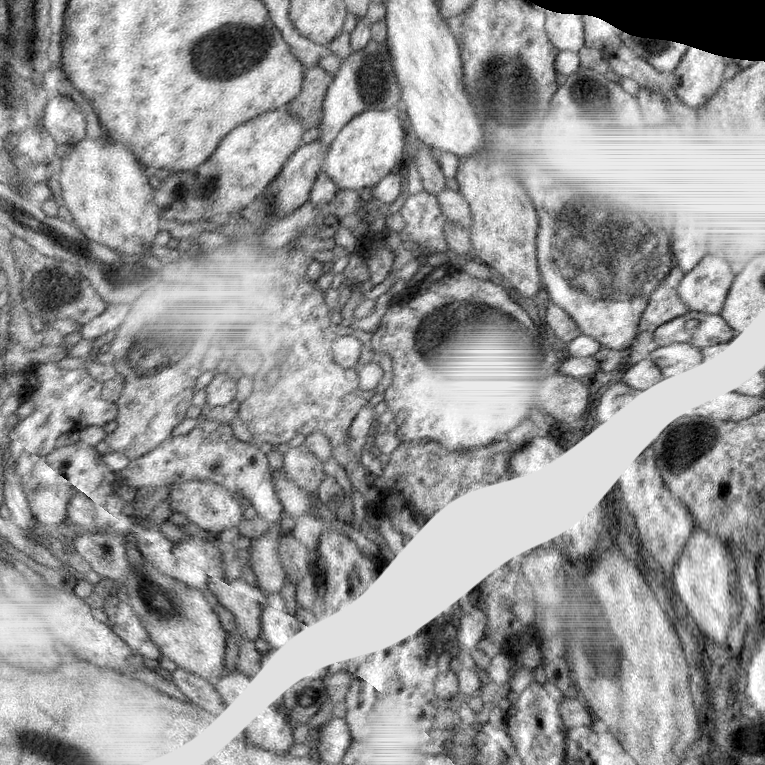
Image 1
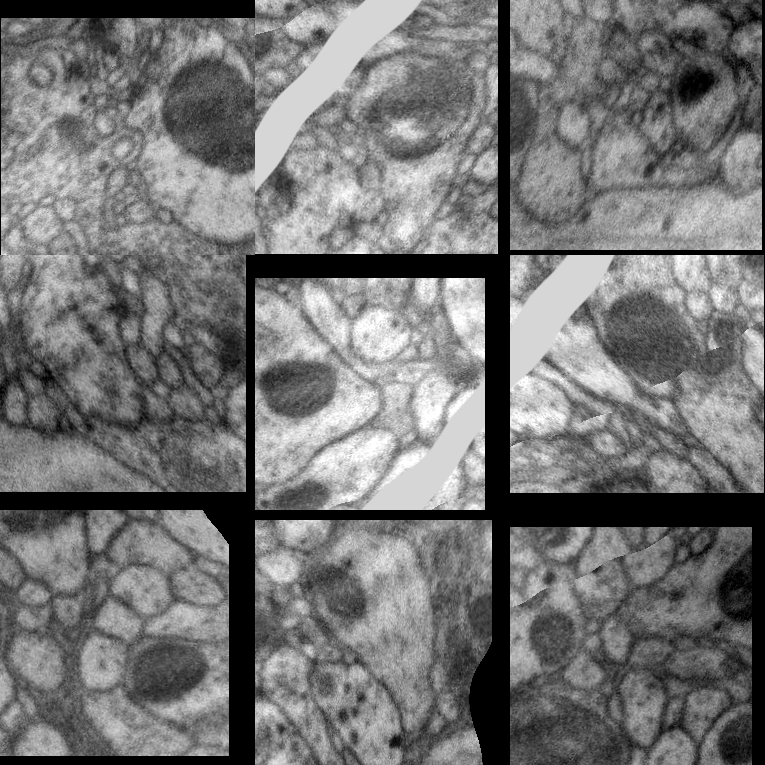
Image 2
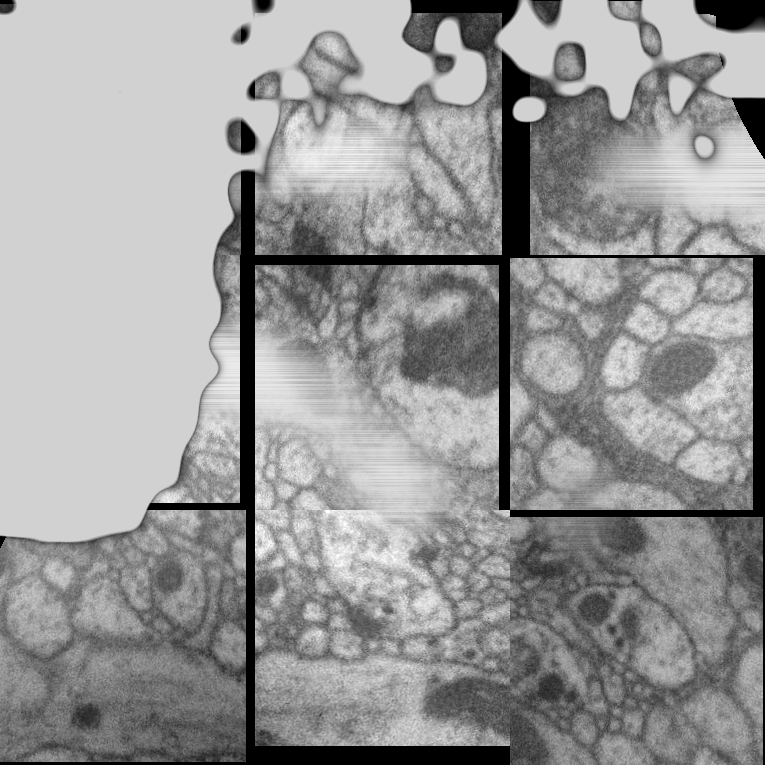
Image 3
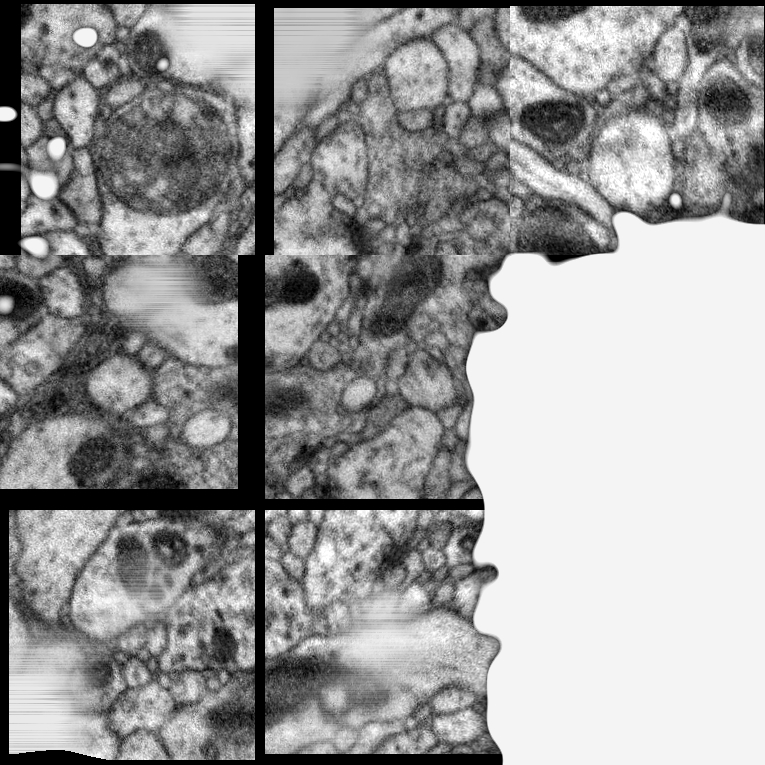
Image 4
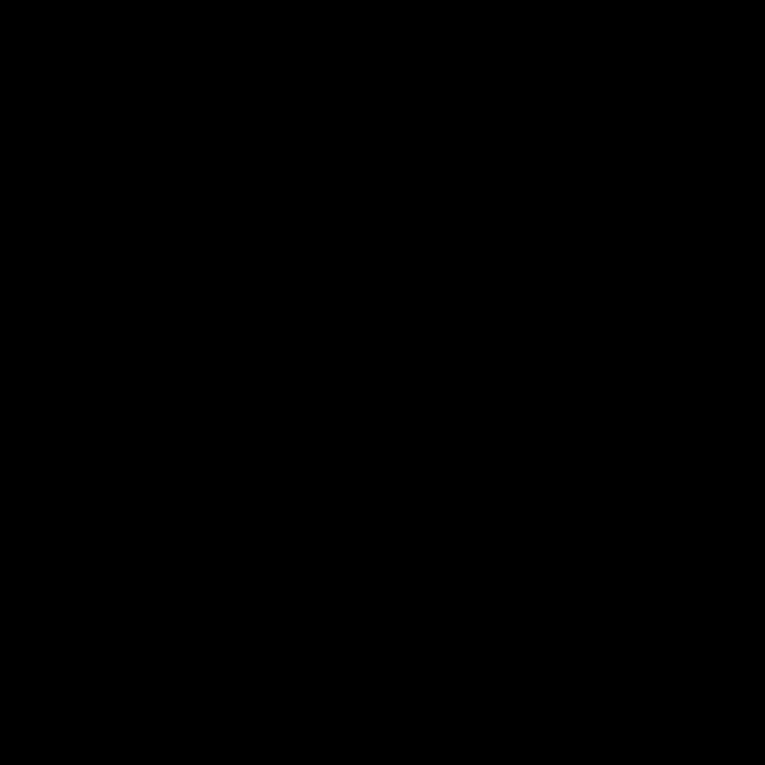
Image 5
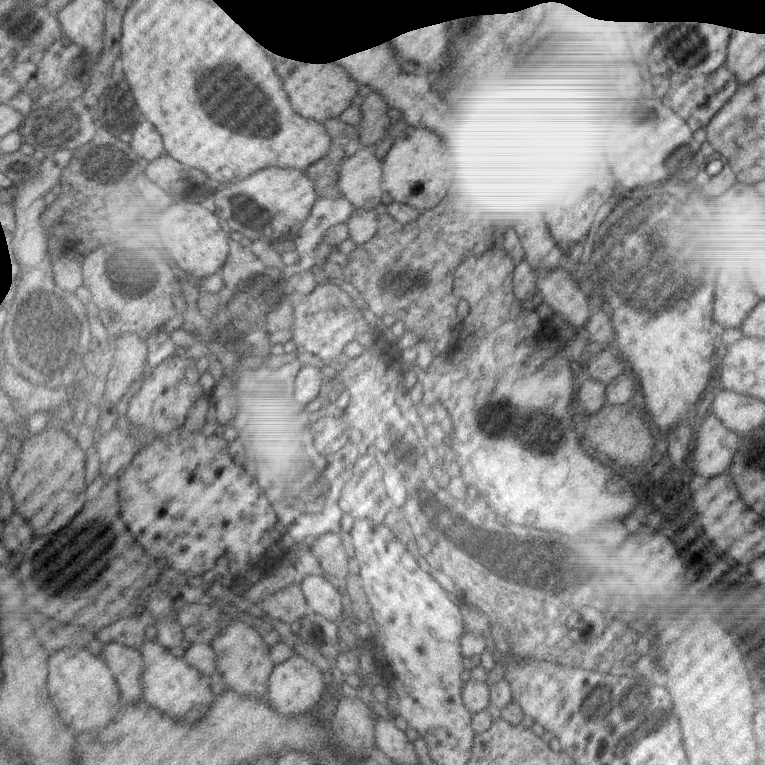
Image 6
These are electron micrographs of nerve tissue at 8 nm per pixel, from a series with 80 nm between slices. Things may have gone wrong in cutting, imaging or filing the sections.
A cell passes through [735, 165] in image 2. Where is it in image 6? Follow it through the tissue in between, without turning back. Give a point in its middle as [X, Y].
[297, 686]

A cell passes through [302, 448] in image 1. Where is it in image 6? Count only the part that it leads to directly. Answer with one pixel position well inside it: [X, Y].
[368, 496]

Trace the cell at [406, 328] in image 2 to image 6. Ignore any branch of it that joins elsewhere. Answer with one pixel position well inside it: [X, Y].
[322, 95]

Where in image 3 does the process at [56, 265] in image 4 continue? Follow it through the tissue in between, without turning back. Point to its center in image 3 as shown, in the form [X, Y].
[644, 323]

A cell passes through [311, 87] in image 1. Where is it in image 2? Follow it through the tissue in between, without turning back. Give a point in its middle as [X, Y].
[395, 415]

